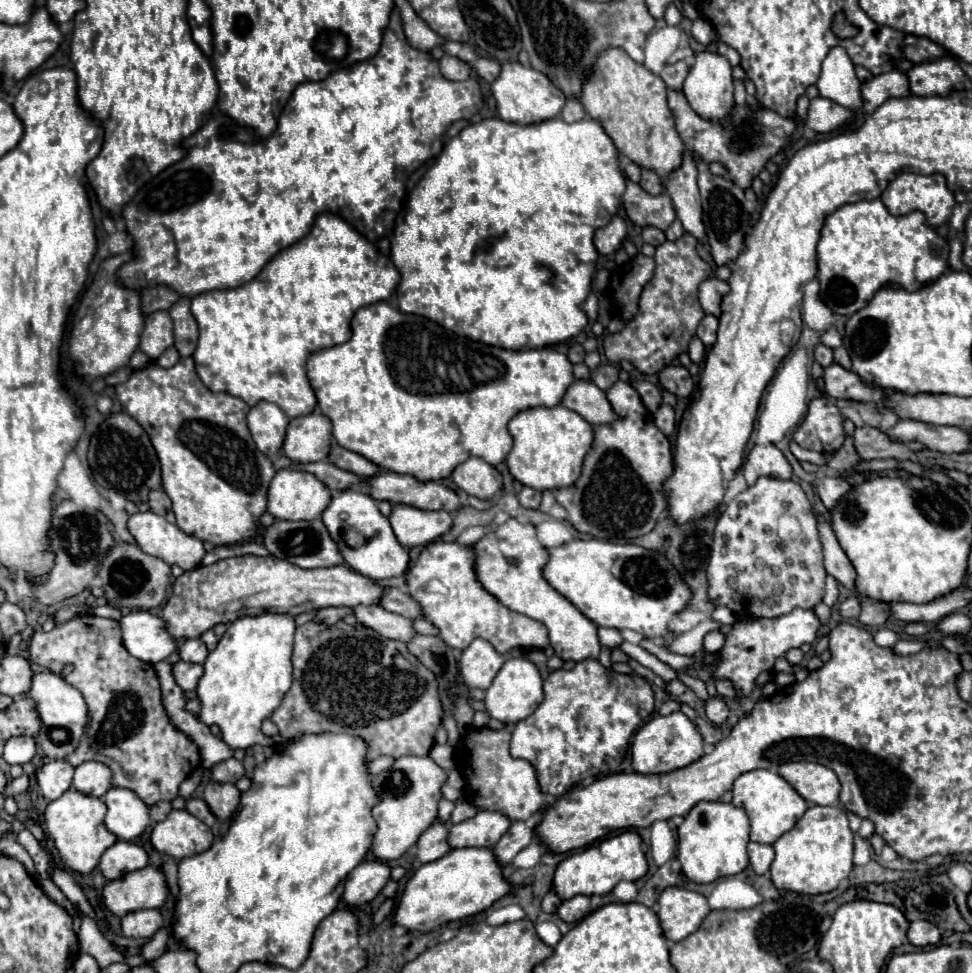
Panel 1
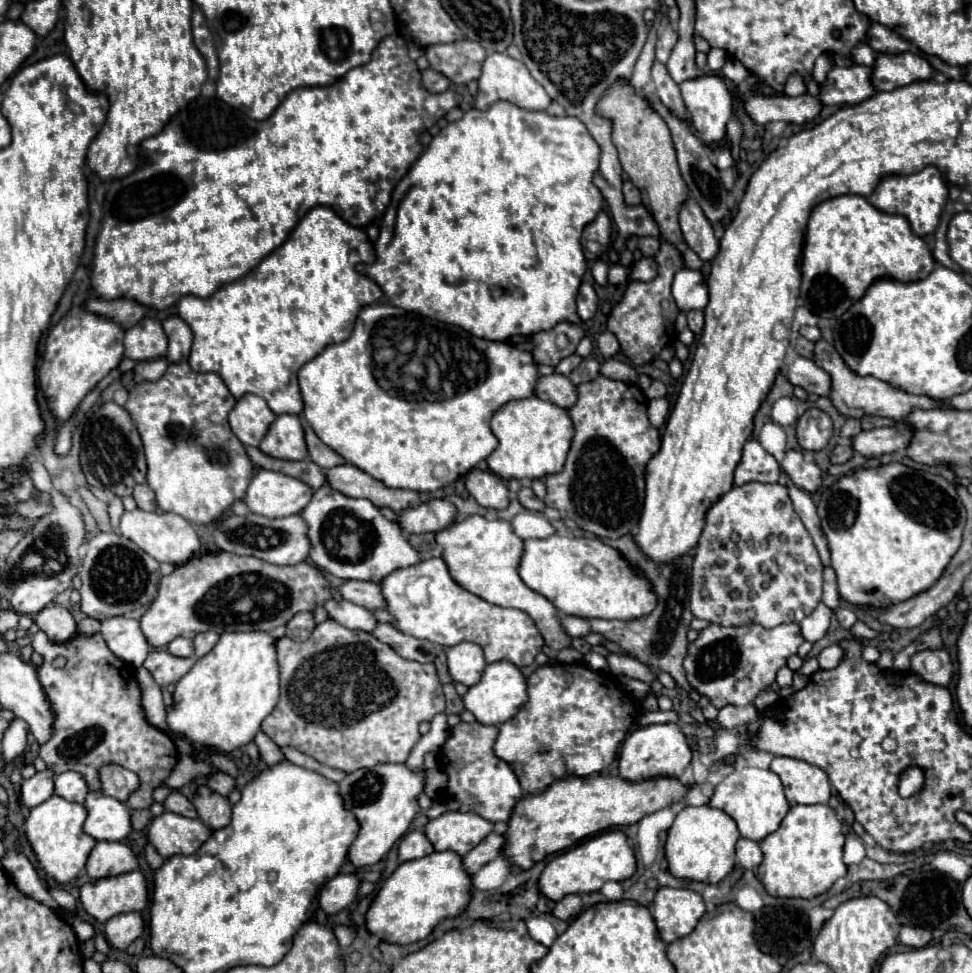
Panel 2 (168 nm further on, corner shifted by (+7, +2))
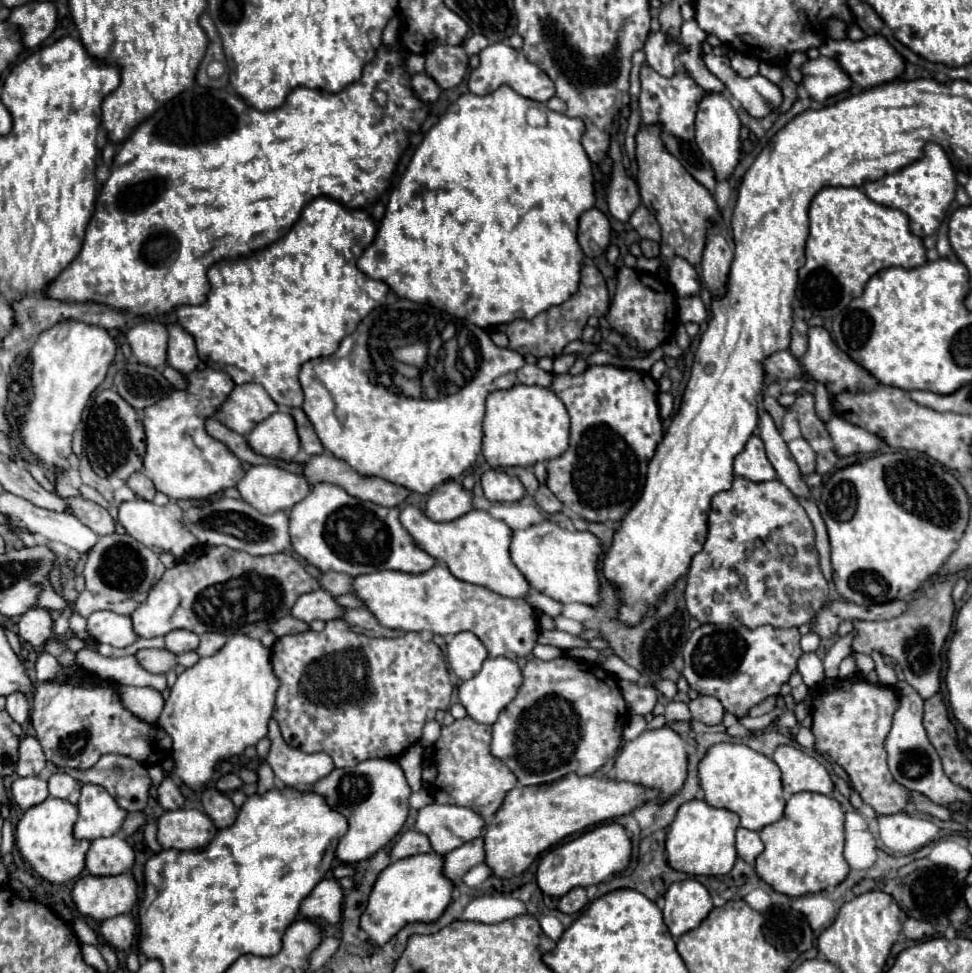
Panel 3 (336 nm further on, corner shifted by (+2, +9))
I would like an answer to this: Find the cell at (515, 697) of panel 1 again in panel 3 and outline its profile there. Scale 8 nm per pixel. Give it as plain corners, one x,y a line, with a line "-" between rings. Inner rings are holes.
488,657
484,661
482,671
476,677
472,677
460,685
458,697
474,721
492,725
494,719
498,719
500,711
506,707
506,703
510,703
510,699
514,699
514,695
518,693
518,687
522,687
522,671
520,671
518,663
512,659
506,659
506,657

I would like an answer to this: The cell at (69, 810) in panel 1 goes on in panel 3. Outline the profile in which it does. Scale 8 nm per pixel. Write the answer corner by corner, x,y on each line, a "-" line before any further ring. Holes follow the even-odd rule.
48,797
46,801
30,807
16,825
16,845
22,857
34,867
34,871
50,883
66,883
82,873
86,865
86,851
90,841
74,839
74,823
78,819
78,807
66,803
66,799

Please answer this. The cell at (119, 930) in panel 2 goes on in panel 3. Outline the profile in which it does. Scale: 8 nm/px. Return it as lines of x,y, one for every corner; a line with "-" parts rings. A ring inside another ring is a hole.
124,913
124,915
116,915
112,919
106,919
100,927
100,937
114,949
120,949
120,951
130,949
134,945
134,937
136,937
134,917

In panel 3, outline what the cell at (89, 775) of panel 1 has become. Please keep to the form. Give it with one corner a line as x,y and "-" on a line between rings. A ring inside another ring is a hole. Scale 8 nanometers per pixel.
54,773
48,779
48,791
50,791
50,795
58,797
58,799
68,799
70,803
78,803
80,789
82,789
82,785
74,777
70,777
66,773

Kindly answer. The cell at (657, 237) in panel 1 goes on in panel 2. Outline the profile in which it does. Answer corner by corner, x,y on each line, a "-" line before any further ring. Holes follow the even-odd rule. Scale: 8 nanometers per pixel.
639,238
639,250
645,258
653,258
661,246
659,238

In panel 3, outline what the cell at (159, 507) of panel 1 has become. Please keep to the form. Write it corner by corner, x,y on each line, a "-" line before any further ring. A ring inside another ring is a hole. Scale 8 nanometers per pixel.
134,473
134,475
130,475
130,479
126,481
126,485
138,495
138,497
142,497
142,499
146,499
146,501
152,501
154,499
154,495
156,495
156,487
154,487
154,483
144,475
144,473

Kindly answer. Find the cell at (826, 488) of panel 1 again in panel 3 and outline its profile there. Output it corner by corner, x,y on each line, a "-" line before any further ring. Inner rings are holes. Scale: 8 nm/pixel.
798,437
798,439
790,441
788,449
794,455
794,459
796,459
796,463
798,463
800,471
804,475
810,475
810,473
816,471
816,453
814,453
814,449
810,447
810,443
804,437

